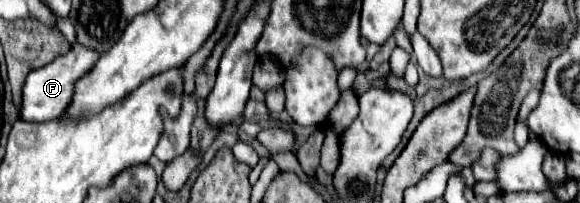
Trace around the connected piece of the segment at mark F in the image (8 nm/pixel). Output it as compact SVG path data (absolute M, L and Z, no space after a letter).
M75 43L69 53L59 55L49 65L31 71L27 75L27 81L25 81L25 87L23 87L21 119L37 123L37 121L49 121L49 119L61 117L65 113L65 109L71 105L71 101L73 101L75 81L81 79L85 73L89 73L89 67L93 67L97 63L99 55L101 55L99 51L93 51L91 47Z

